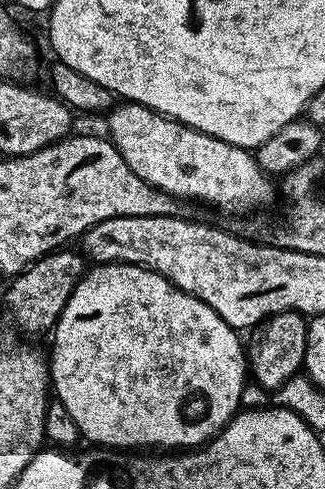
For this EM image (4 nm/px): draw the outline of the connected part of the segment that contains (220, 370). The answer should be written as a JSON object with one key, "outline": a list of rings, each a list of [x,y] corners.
{"outline":[[[106,262],[91,267],[74,288],[70,300],[62,308],[60,318],[51,331],[52,354],[50,350],[50,386],[54,391],[55,401],[66,404],[66,412],[78,424],[81,439],[89,438],[96,448],[107,448],[117,452],[148,452],[151,446],[160,446],[164,452],[183,452],[205,442],[210,442],[241,409],[240,397],[246,385],[246,346],[241,335],[210,304],[198,300],[178,288],[166,276],[154,272],[145,266],[135,266],[129,262]]]}

